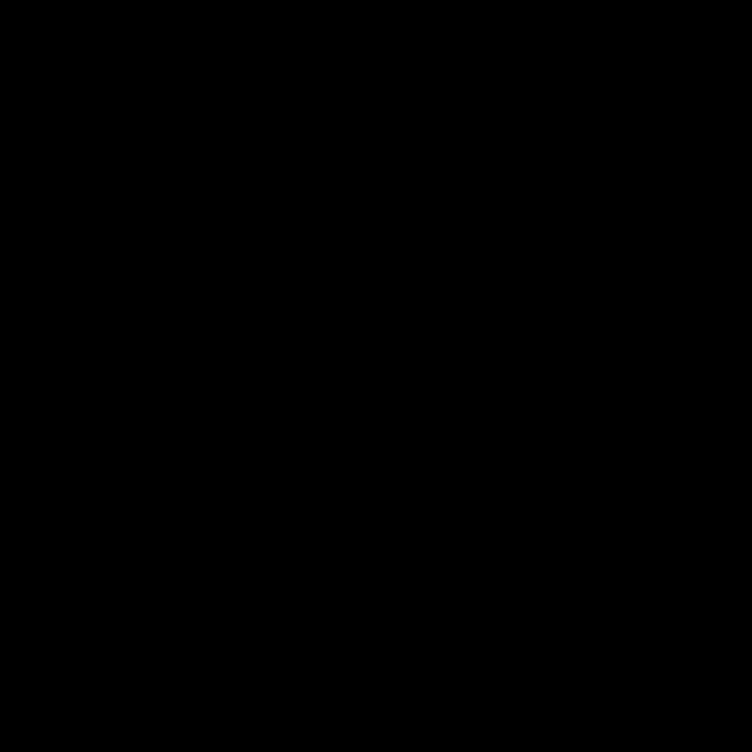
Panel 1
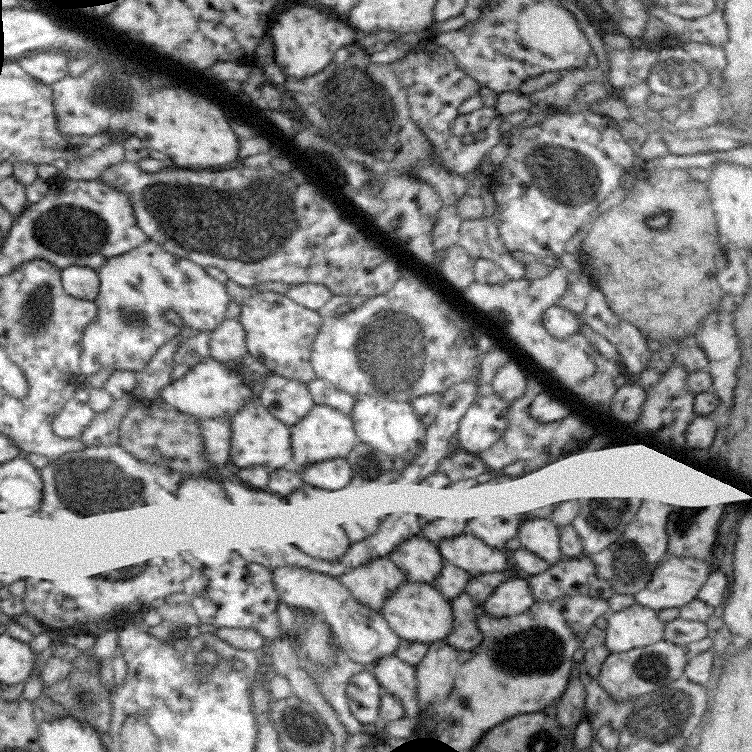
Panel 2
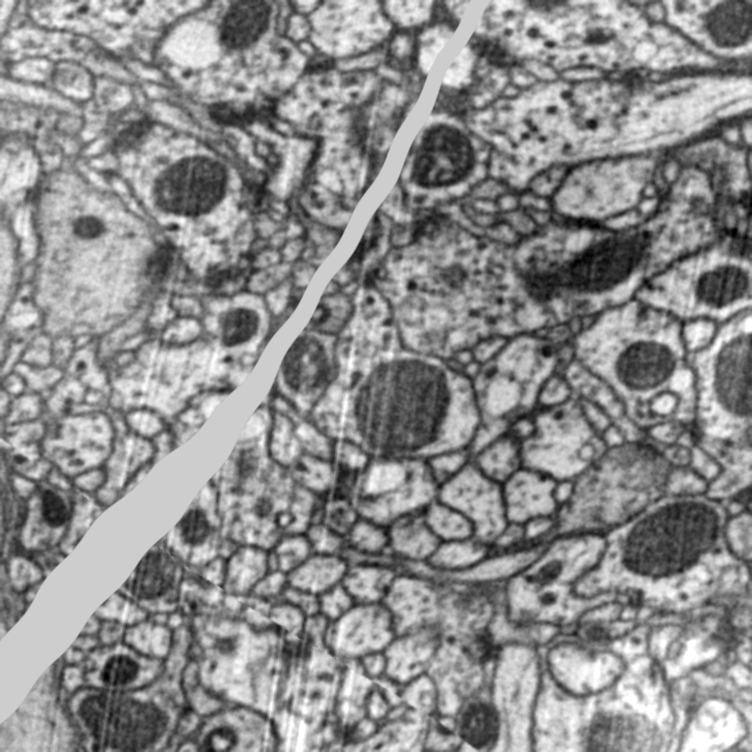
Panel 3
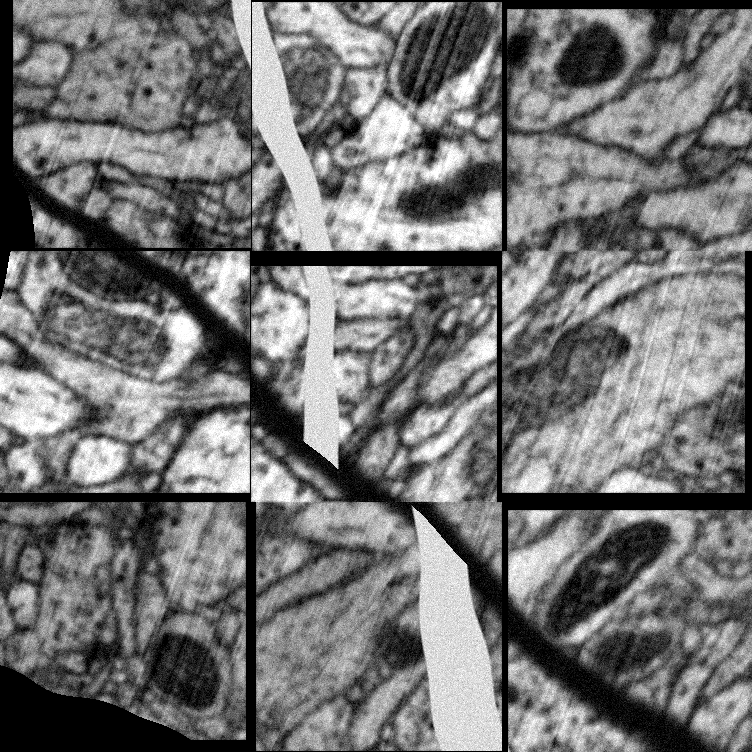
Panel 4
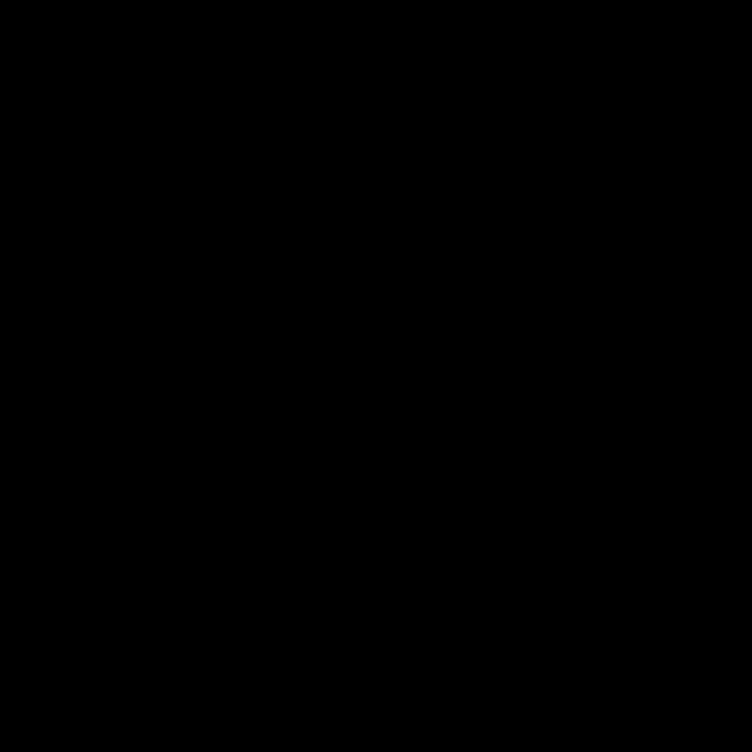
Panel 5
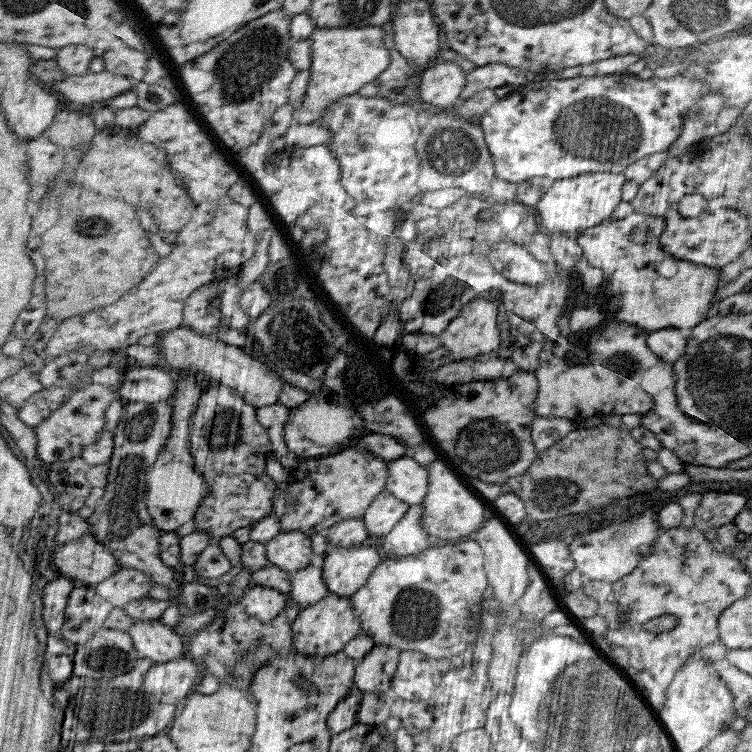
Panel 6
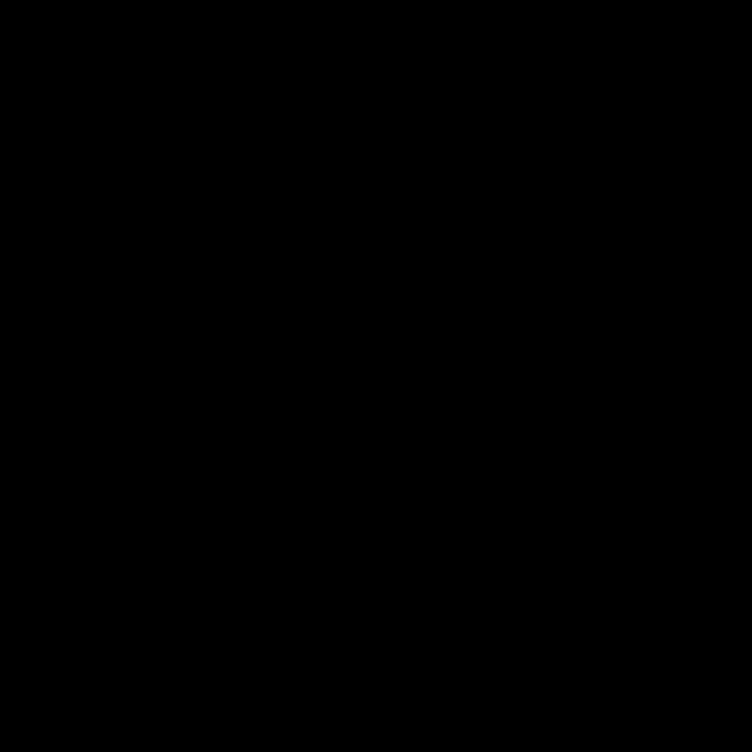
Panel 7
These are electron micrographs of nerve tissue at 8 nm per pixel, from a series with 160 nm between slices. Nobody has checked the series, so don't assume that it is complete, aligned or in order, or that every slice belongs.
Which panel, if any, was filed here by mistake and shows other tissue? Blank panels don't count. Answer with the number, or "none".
4

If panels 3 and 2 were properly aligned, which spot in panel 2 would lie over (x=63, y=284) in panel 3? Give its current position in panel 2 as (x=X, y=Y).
(x=675, y=292)

